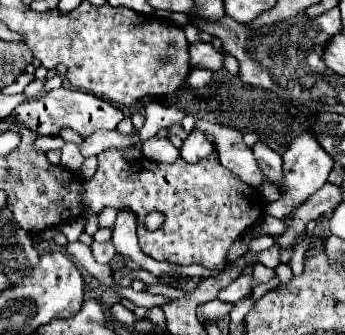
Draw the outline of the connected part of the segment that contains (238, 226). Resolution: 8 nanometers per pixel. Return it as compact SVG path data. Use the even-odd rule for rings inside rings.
M120 148L98 154L98 170L82 188L82 216L86 220L108 206L136 214L138 240L144 254L154 260L200 264L204 268L222 268L234 240L264 214L256 190L226 170L216 154L196 164L178 158L172 164L150 162L148 166L148 160L128 162ZM150 210L160 210L166 216L160 232L148 232L144 228L144 218Z

